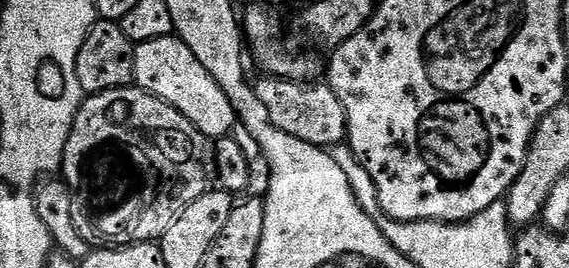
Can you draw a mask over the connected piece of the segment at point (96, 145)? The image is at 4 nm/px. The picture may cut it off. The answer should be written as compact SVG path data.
M134 85L122 86L119 90L106 90L100 94L84 97L83 105L80 106L73 128L69 132L69 140L65 144L61 167L61 178L67 184L69 209L73 216L73 224L77 224L77 232L81 232L81 236L93 248L136 246L138 242L155 242L162 238L163 233L175 223L177 216L181 216L181 212L185 212L185 208L189 208L189 204L193 204L193 200L197 200L202 194L207 193L209 189L209 183L207 183L207 178L209 182L209 170L208 167L207 170L203 167L203 161L206 158L208 161L209 139L193 124L189 124L189 120L185 120L185 116L181 116L181 112L177 112L177 108L165 104L165 100L138 89Z

